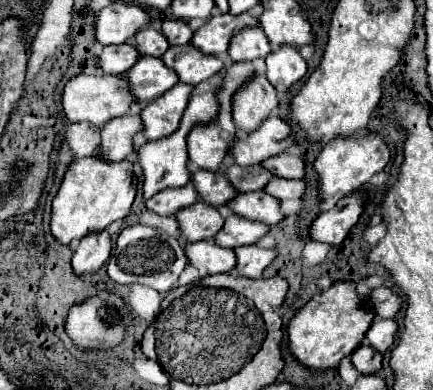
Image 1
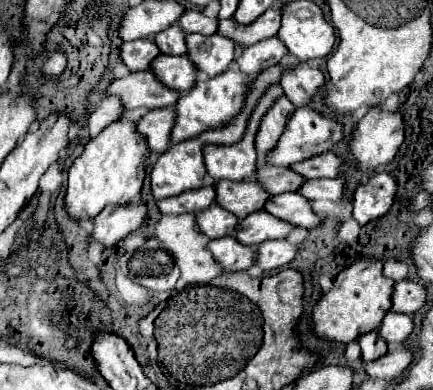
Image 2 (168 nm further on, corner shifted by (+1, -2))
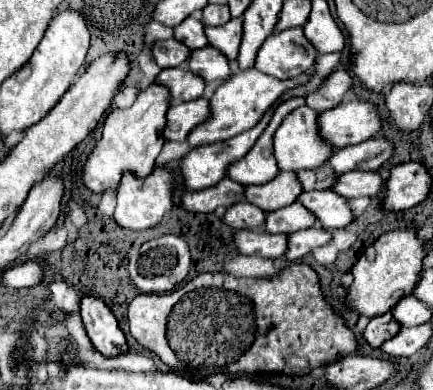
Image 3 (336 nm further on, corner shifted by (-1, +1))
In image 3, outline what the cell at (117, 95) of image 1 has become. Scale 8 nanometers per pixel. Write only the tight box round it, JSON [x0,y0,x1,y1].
[156,66,206,104]

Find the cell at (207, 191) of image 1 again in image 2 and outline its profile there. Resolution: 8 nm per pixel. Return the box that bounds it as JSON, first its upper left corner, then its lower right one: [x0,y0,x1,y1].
[214,181,270,219]

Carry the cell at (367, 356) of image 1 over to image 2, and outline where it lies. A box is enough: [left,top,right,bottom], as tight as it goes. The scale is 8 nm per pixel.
[358,331,386,363]

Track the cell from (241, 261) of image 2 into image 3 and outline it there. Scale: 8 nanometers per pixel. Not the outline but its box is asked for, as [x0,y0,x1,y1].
[236,230,288,258]

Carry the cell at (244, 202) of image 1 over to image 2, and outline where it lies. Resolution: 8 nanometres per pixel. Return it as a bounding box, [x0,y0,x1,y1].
[264,193,320,229]

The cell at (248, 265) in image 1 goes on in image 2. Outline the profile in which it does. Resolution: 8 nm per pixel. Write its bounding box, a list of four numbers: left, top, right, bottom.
[254,239,298,271]

